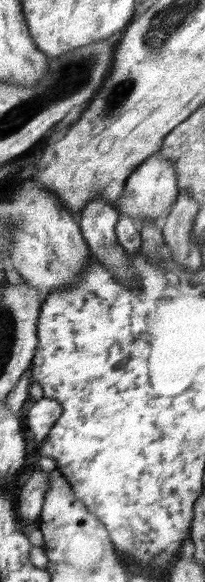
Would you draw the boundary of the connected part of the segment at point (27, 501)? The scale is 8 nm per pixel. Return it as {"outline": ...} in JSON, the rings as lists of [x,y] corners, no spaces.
{"outline":[[[39,470],[21,487],[18,496],[18,517],[22,523],[37,523],[48,487],[48,472]]]}

